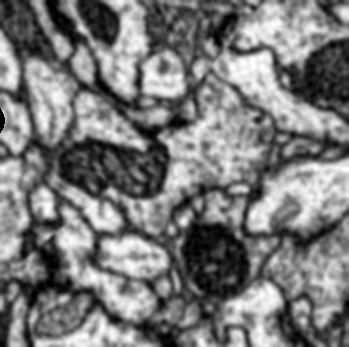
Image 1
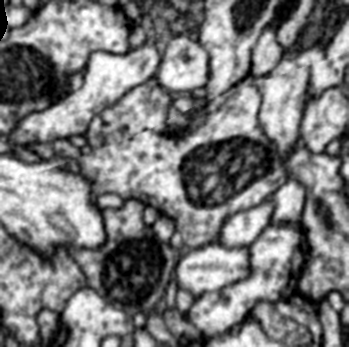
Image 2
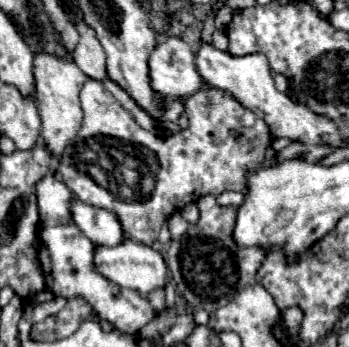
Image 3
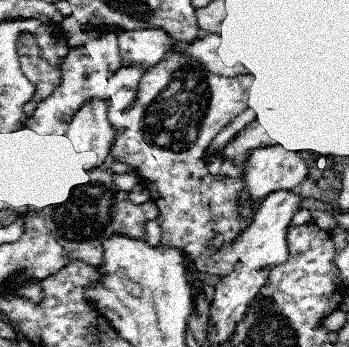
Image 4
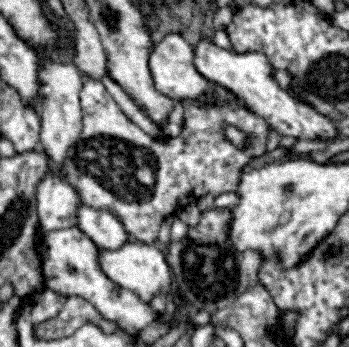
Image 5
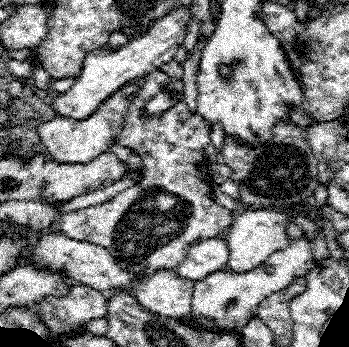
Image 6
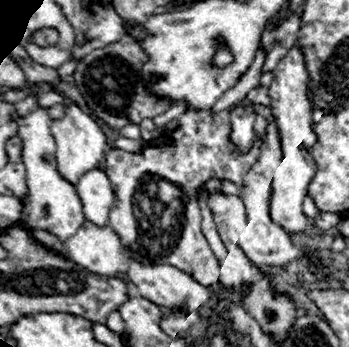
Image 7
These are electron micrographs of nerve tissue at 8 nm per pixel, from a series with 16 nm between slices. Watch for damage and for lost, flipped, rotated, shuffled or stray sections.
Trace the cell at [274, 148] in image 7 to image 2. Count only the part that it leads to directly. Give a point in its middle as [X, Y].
[184, 67]

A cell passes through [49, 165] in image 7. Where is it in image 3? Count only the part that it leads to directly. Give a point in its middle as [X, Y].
[68, 259]

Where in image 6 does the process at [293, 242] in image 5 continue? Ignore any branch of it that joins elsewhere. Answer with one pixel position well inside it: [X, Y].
[262, 91]

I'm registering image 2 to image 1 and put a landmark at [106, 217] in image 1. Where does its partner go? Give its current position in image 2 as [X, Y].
[241, 228]

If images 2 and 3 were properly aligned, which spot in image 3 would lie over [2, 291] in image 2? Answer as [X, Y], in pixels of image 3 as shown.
[338, 287]

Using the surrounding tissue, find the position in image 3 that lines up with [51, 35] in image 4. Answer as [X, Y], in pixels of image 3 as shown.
[33, 307]

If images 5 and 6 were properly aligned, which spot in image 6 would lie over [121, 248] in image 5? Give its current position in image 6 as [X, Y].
[228, 248]

